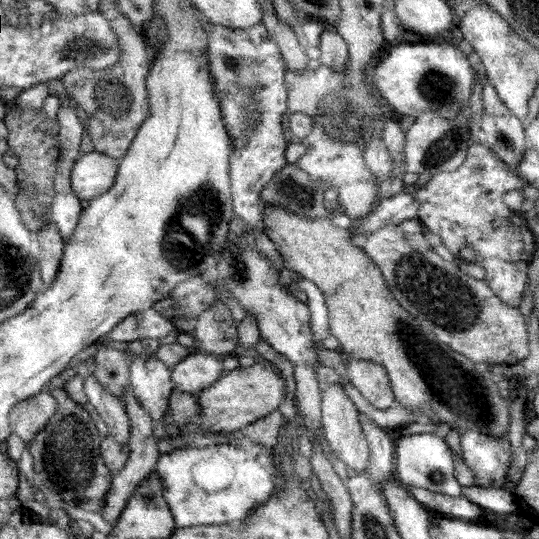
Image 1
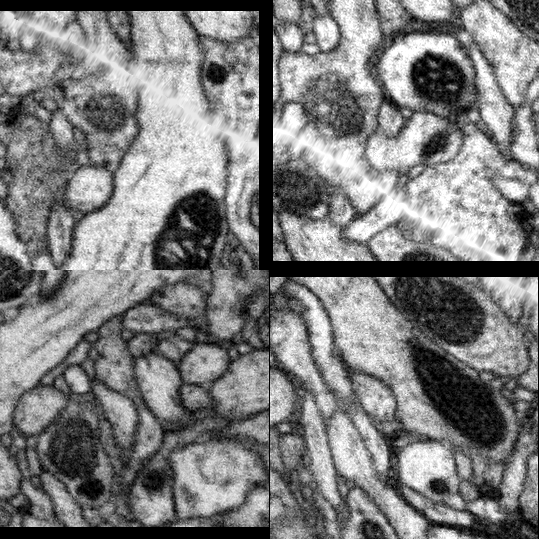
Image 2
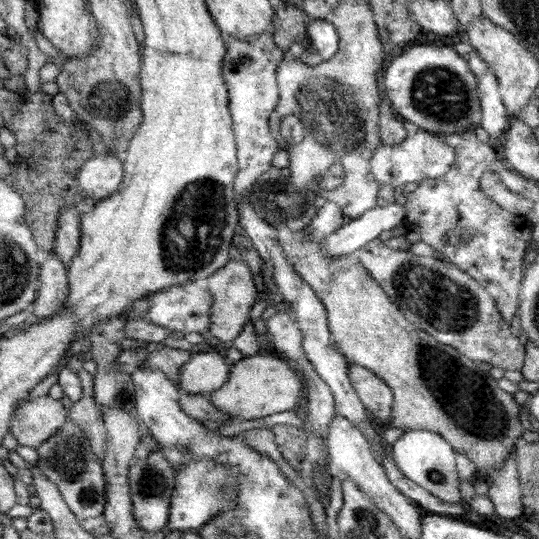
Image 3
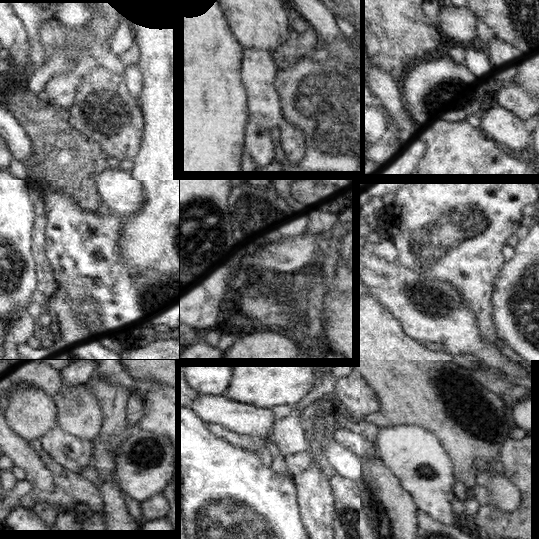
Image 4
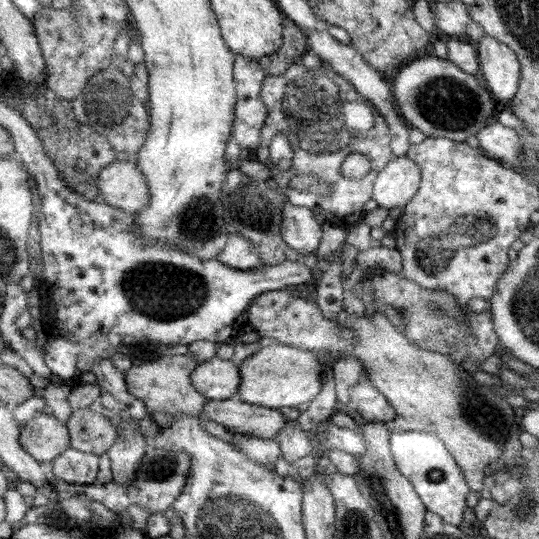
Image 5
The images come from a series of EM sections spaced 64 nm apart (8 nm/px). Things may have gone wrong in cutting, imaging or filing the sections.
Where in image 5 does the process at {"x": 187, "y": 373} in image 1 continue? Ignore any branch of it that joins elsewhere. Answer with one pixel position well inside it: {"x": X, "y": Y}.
{"x": 216, "y": 379}

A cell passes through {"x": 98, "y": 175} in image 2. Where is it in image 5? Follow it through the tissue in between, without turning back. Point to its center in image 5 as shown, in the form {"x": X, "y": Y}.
{"x": 122, "y": 185}

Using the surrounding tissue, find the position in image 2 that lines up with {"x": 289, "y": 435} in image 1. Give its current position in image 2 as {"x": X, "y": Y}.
{"x": 292, "y": 445}

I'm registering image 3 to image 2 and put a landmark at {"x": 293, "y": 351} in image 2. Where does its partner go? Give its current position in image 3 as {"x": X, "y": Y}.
{"x": 290, "y": 341}

